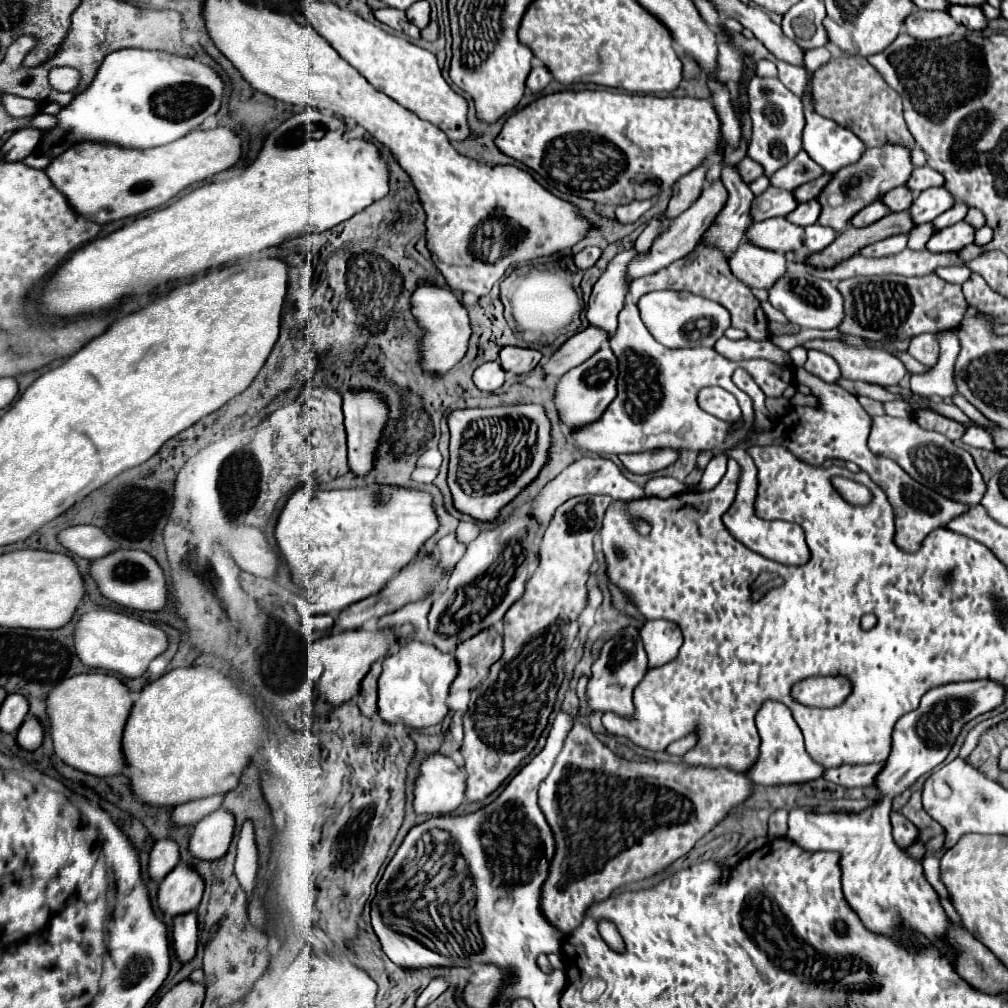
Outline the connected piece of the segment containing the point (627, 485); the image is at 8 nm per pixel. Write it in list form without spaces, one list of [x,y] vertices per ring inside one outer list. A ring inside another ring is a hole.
[[[584,456],[574,464],[570,464],[566,470],[562,470],[552,482],[544,486],[544,490],[532,502],[532,514],[538,518],[540,524],[548,524],[550,516],[554,516],[560,504],[564,504],[574,496],[584,496],[584,494],[606,494],[606,496],[612,496],[614,500],[638,500],[646,496],[640,486],[624,478],[620,468],[612,460],[602,456]]]

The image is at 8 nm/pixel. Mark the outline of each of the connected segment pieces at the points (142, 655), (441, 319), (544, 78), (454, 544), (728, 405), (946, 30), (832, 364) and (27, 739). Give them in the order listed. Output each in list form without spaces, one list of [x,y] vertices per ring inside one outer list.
[[[92,610],[82,614],[74,630],[74,642],[76,654],[86,666],[118,672],[126,678],[140,678],[148,670],[148,664],[168,648],[168,636],[162,628],[110,610]]]
[[[422,280],[418,284],[416,292],[410,296],[410,310],[422,332],[420,340],[416,342],[418,366],[422,368],[424,374],[432,378],[450,372],[464,358],[468,350],[468,342],[472,336],[468,310],[462,306],[462,302],[456,298],[452,290],[440,288],[432,280]]]
[[[534,62],[530,74],[528,74],[528,80],[526,80],[526,86],[532,90],[532,92],[540,92],[548,82],[552,80],[550,72],[546,66],[542,66],[540,62]]]
[[[452,532],[452,534],[444,536],[444,538],[438,542],[436,550],[438,550],[438,556],[442,558],[442,562],[444,562],[446,566],[454,566],[454,564],[464,556],[466,546],[464,546],[462,542],[458,542],[456,532]]]
[[[714,386],[714,388],[704,388],[704,390],[700,392],[700,396],[698,396],[698,404],[700,404],[706,412],[710,412],[710,414],[722,418],[722,420],[728,420],[728,422],[734,422],[736,418],[740,418],[736,398],[734,398],[730,392],[718,388],[718,386]]]
[[[914,8],[910,16],[904,20],[906,34],[918,40],[934,40],[942,36],[950,36],[958,24],[944,10],[918,10]]]
[[[808,350],[808,360],[806,360],[804,368],[810,374],[822,378],[824,382],[836,382],[840,378],[840,368],[838,368],[836,360],[820,350]]]
[[[28,716],[28,718],[24,720],[24,724],[20,726],[16,740],[18,740],[18,744],[20,744],[24,750],[36,750],[36,748],[42,746],[44,726],[40,724],[38,718]]]

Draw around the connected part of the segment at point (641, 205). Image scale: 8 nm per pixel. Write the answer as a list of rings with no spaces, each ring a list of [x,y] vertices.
[[[632,200],[632,202],[622,204],[622,206],[616,208],[616,218],[618,218],[622,224],[636,222],[650,206],[652,206],[652,200]]]

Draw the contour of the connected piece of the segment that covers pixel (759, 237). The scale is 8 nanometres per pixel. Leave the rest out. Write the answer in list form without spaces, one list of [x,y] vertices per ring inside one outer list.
[[[770,218],[764,222],[752,222],[746,230],[746,240],[758,244],[758,248],[770,248],[772,252],[800,252],[804,228],[790,224],[786,218]]]

